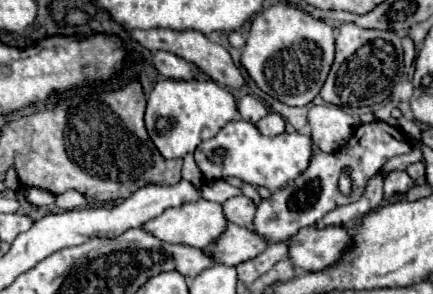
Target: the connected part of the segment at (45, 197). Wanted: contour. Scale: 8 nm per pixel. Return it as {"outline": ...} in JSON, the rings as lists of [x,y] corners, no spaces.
{"outline":[[[20,186],[20,190],[26,194],[26,198],[28,198],[34,206],[50,206],[50,204],[54,204],[54,200],[56,200],[50,192],[44,192],[44,190],[40,190],[40,188],[24,188],[24,186]]]}

